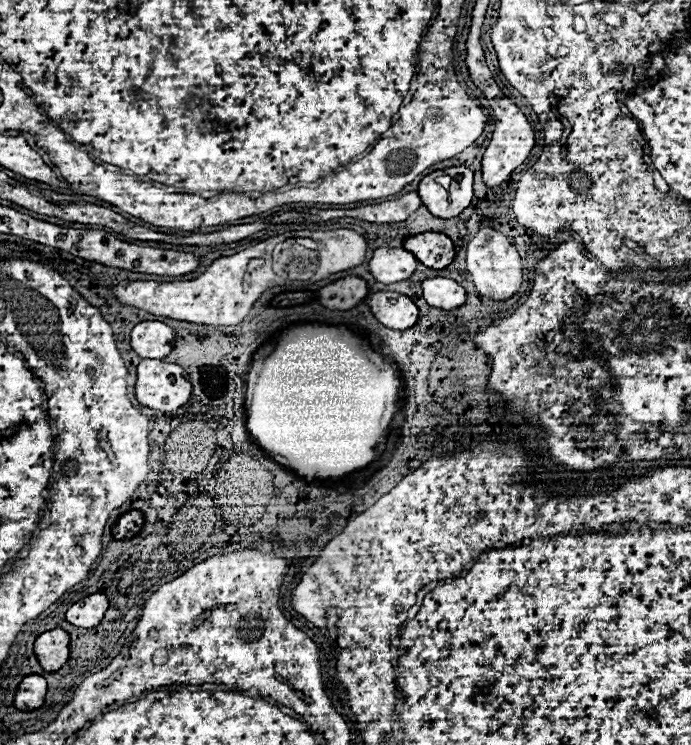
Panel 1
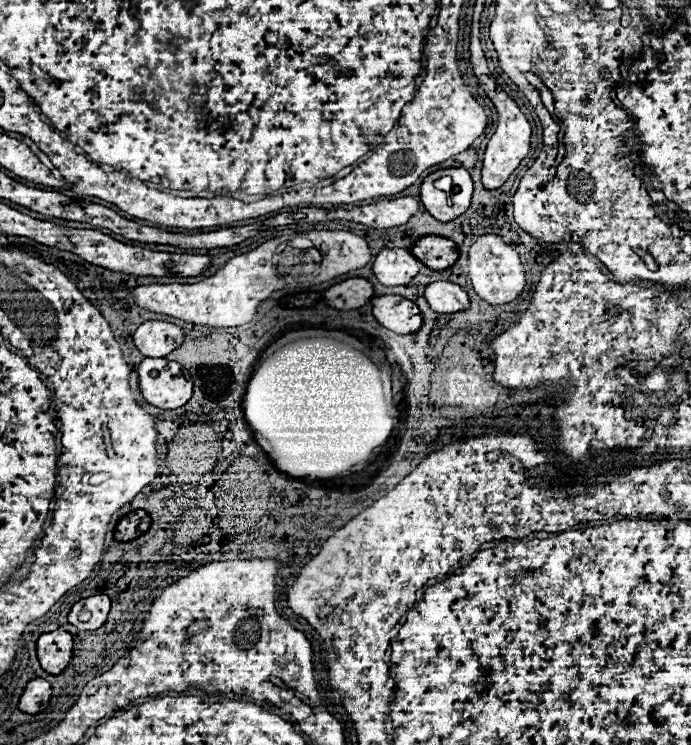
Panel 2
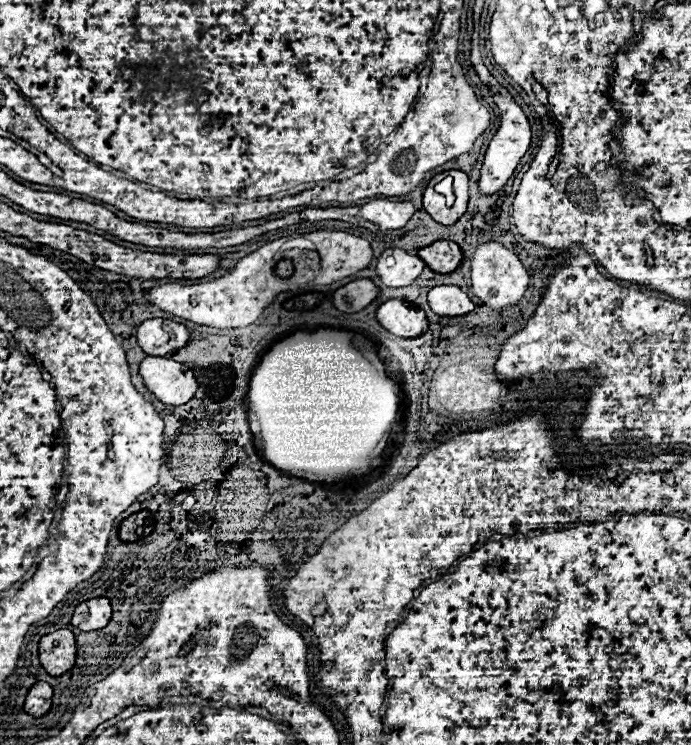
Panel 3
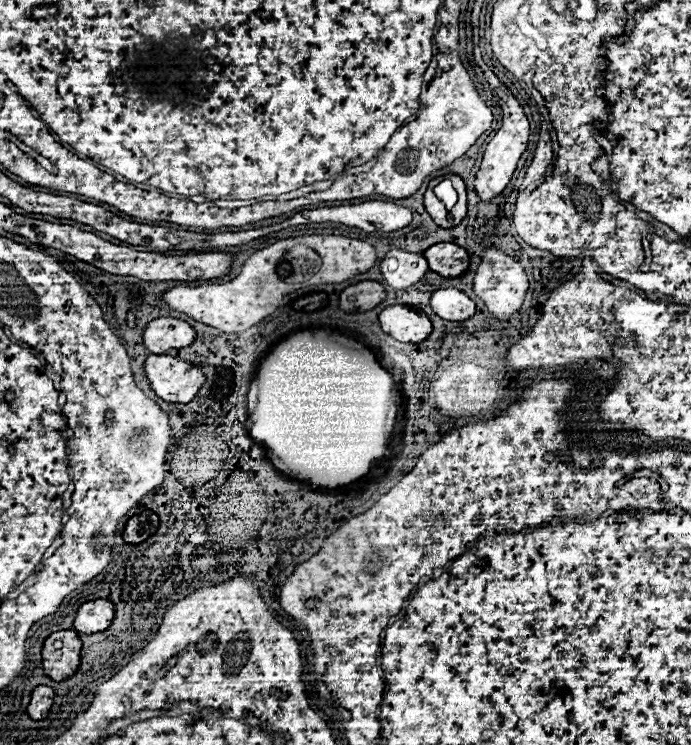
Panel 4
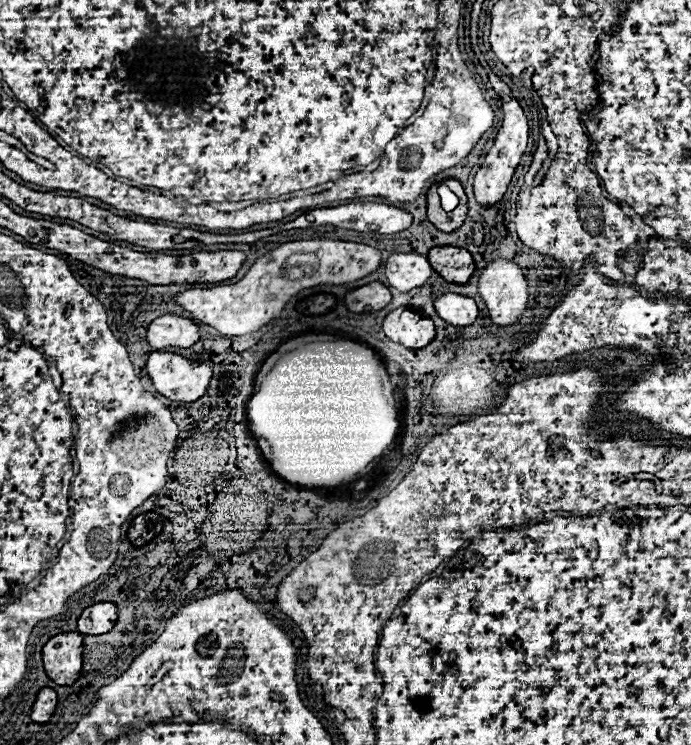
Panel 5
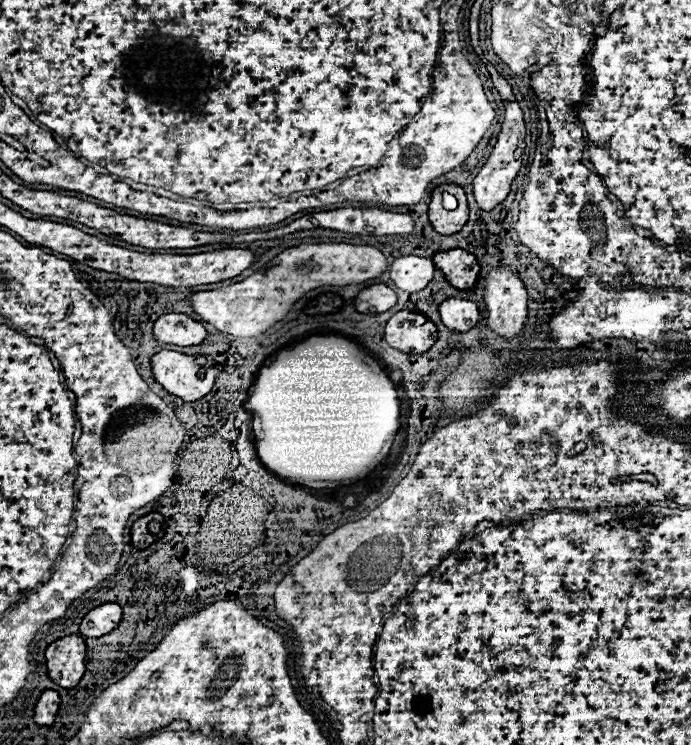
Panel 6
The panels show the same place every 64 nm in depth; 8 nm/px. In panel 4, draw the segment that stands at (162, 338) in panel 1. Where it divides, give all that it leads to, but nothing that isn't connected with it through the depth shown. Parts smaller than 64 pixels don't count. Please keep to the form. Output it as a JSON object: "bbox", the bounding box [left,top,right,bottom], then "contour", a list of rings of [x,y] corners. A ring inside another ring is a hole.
{"bbox":[144,318,196,354],"contour":[[[156,318],[144,328],[144,346],[152,354],[166,354],[170,348],[186,348],[196,340],[196,332],[184,320]]]}

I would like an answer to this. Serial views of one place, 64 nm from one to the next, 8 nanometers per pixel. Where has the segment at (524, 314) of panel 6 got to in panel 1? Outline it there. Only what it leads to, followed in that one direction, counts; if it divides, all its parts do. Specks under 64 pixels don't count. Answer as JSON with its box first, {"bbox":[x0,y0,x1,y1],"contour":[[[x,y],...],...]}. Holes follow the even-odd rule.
{"bbox":[466,228,522,302],"contour":[[[482,228],[476,234],[476,238],[468,244],[466,266],[468,266],[468,272],[476,286],[476,292],[490,300],[498,300],[498,302],[506,300],[506,298],[514,296],[522,284],[520,256],[518,256],[516,248],[508,242],[508,238],[494,228]]]}

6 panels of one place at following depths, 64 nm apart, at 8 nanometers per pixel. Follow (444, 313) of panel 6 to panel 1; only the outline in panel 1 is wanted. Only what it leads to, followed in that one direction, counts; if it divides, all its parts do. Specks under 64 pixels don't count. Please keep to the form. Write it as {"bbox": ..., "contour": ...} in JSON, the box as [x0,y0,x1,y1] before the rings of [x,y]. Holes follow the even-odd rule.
{"bbox":[422,278,466,310],"contour":[[[428,278],[422,282],[424,300],[438,310],[454,310],[466,302],[466,290],[450,278]]]}

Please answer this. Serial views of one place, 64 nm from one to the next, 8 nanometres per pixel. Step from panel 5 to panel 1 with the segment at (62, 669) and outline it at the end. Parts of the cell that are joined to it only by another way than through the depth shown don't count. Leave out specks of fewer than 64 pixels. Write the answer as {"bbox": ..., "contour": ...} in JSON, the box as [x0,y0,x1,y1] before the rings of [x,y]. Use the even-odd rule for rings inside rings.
{"bbox":[34,628,70,672],"contour":[[[62,628],[44,632],[38,636],[34,650],[36,650],[38,662],[42,664],[42,668],[46,672],[56,672],[66,664],[66,660],[70,656],[68,642],[70,642],[68,632],[64,632]]]}

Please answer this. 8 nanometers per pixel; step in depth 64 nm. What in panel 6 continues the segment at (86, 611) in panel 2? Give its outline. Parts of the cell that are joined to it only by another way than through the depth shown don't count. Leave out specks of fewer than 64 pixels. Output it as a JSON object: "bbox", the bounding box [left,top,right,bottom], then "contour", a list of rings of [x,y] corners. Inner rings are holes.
{"bbox":[80,602,122,638],"contour":[[[114,602],[102,604],[92,608],[82,624],[80,624],[80,634],[88,636],[88,638],[100,638],[104,634],[110,634],[122,620],[122,608]]]}

